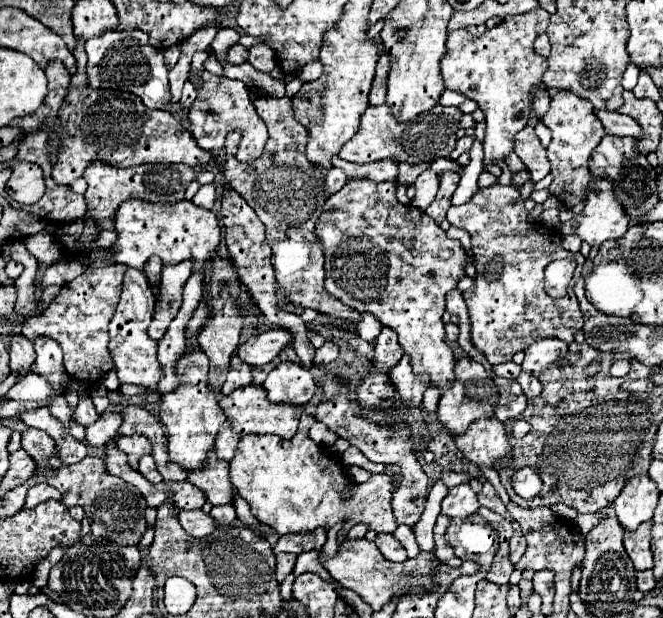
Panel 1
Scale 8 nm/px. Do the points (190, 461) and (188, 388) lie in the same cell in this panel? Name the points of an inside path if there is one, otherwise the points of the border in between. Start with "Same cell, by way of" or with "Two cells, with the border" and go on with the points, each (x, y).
Same cell, by way of (185, 450)

